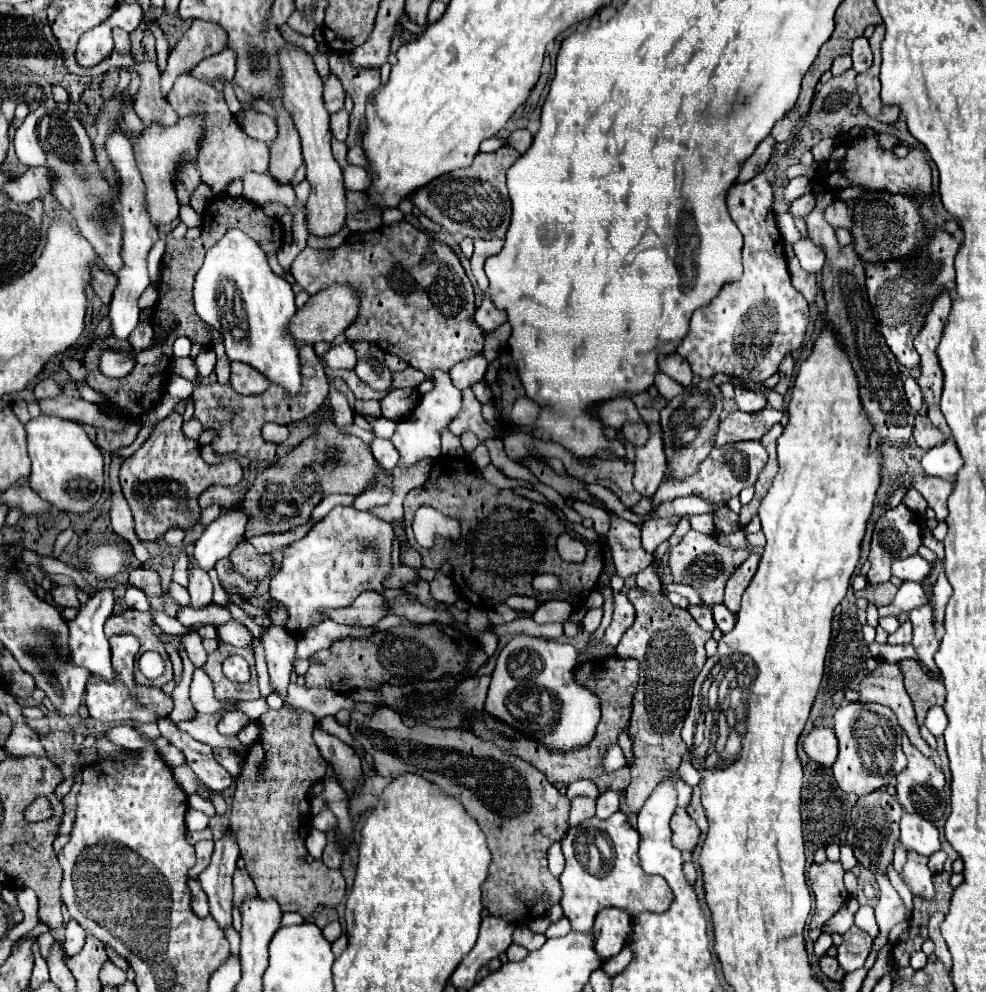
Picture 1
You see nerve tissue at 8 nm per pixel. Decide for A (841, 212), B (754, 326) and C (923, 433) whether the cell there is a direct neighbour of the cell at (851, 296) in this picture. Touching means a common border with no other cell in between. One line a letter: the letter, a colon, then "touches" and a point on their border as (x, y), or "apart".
A: touches (827, 220)
B: apart
C: touches (913, 426)

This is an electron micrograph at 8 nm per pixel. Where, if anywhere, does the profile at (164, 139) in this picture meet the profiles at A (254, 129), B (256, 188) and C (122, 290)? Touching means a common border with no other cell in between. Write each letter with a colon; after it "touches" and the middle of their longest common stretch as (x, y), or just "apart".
A: apart
B: apart
C: touches (143, 180)

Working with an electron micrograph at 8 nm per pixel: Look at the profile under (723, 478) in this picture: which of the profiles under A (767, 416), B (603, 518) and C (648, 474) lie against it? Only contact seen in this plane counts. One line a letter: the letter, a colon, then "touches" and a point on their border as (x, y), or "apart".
A: touches (737, 441)
B: apart
C: touches (658, 487)

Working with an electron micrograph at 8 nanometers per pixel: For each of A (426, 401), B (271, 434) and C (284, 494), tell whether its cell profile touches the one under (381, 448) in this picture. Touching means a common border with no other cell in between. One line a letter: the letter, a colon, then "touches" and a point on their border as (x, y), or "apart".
A: touches (396, 450)
B: apart
C: touches (374, 457)

